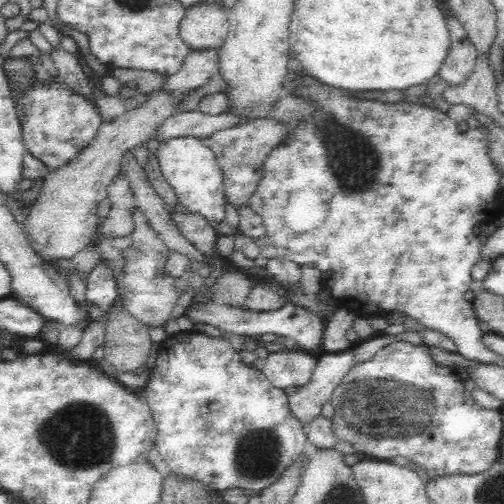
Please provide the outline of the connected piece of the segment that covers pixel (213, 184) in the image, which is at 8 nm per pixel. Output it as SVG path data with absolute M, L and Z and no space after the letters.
M193 136L171 138L159 142L155 159L164 180L177 194L184 211L198 214L214 226L224 222L224 205L227 203L227 198L223 176L212 149L208 148L205 142Z

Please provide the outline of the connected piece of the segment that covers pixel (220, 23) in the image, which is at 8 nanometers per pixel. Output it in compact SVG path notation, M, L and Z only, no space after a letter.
M200 4L188 9L179 26L181 39L192 51L219 53L228 34L228 16L216 5Z

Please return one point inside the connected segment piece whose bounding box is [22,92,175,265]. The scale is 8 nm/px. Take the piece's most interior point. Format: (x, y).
(58, 224)

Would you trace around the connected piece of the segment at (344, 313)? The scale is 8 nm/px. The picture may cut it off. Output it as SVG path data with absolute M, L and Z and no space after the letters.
M341 304L334 307L330 318L327 319L324 334L320 342L326 352L338 353L353 350L355 343L346 337L346 331L352 327L357 317Z

